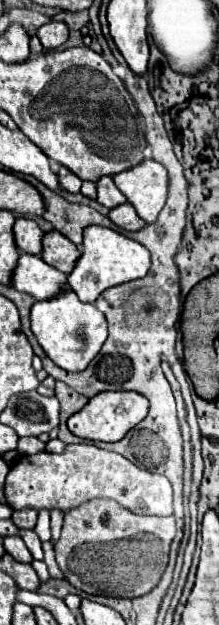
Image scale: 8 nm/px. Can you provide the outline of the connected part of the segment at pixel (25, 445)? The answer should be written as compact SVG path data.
M19 438L19 454L39 454L41 450L45 450L45 444L39 438Z

